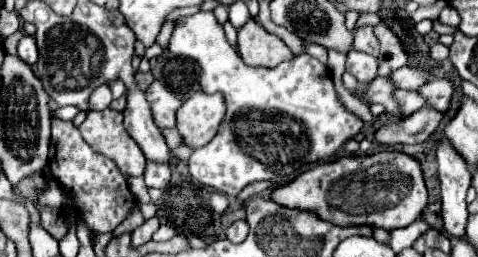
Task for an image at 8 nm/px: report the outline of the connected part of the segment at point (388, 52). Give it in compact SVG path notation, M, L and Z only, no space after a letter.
M374 26L374 34L380 42L380 56L378 56L378 76L388 76L392 70L402 68L408 62L408 54L404 52L396 34L384 26Z

